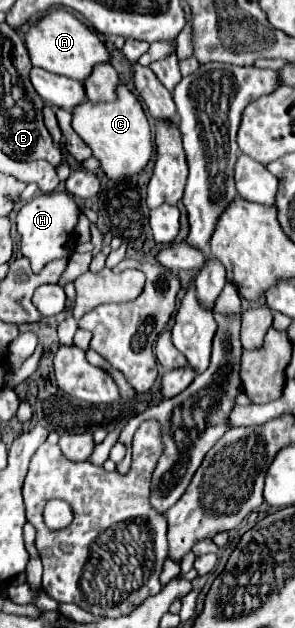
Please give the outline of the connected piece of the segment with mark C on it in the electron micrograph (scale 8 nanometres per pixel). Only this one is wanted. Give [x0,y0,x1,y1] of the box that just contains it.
[73,84,153,178]

